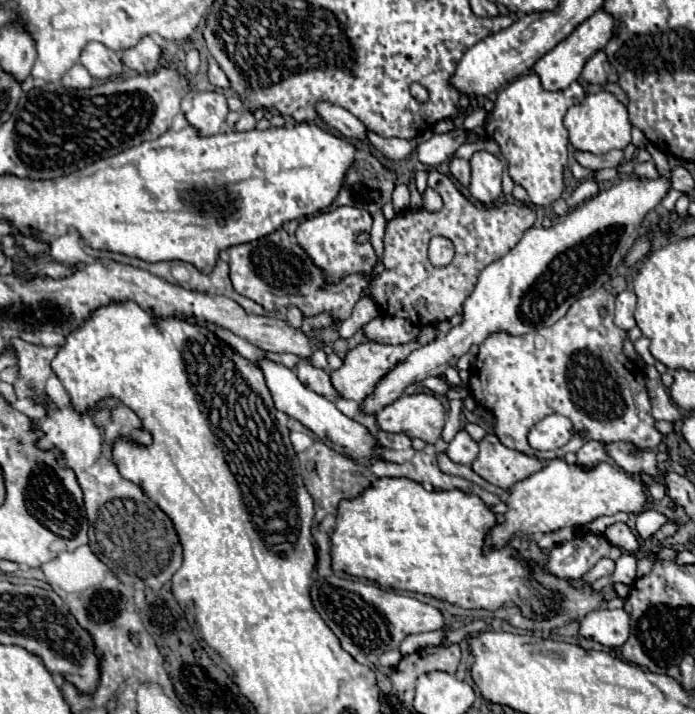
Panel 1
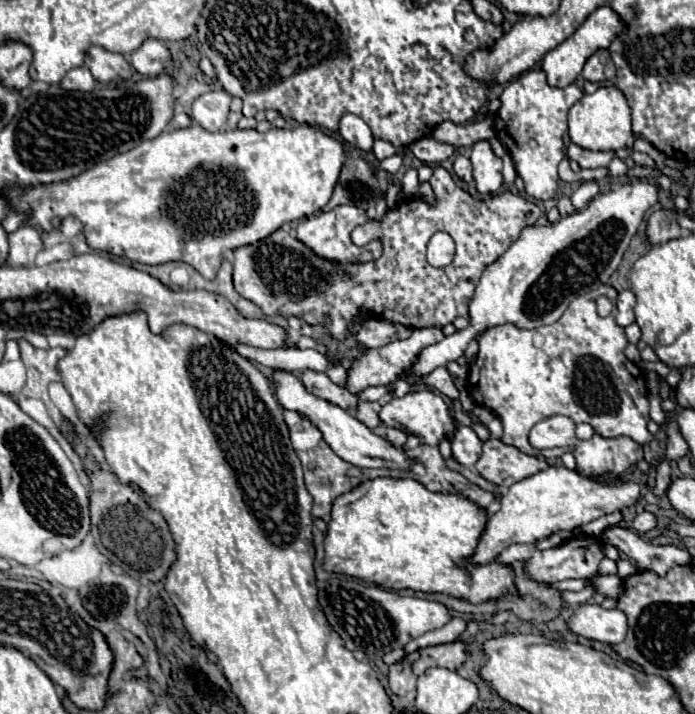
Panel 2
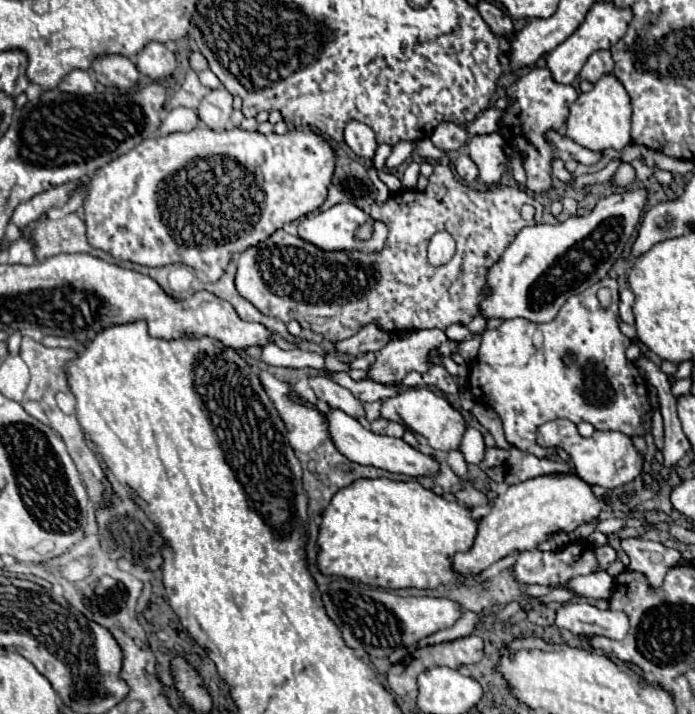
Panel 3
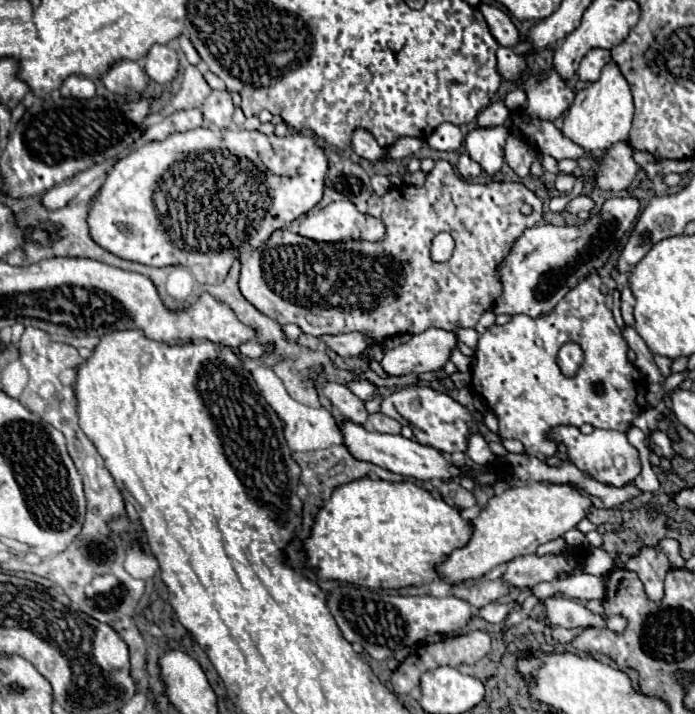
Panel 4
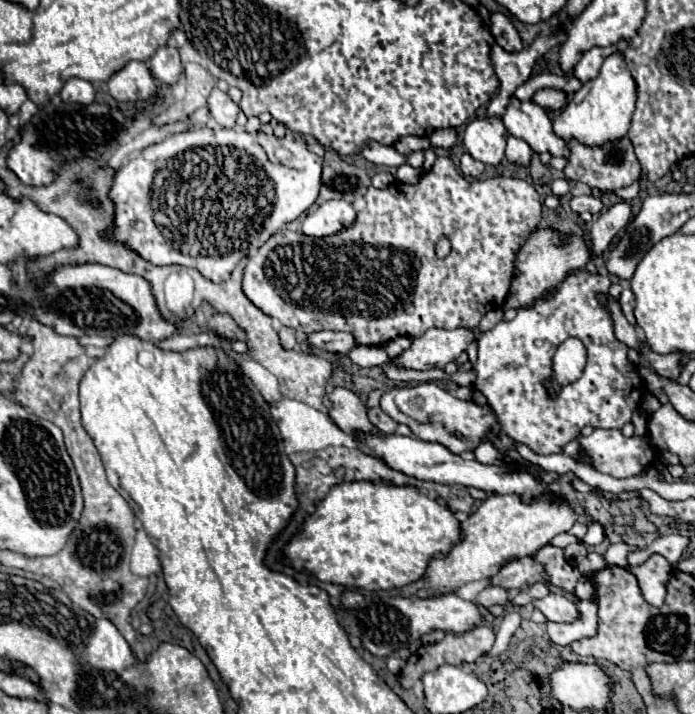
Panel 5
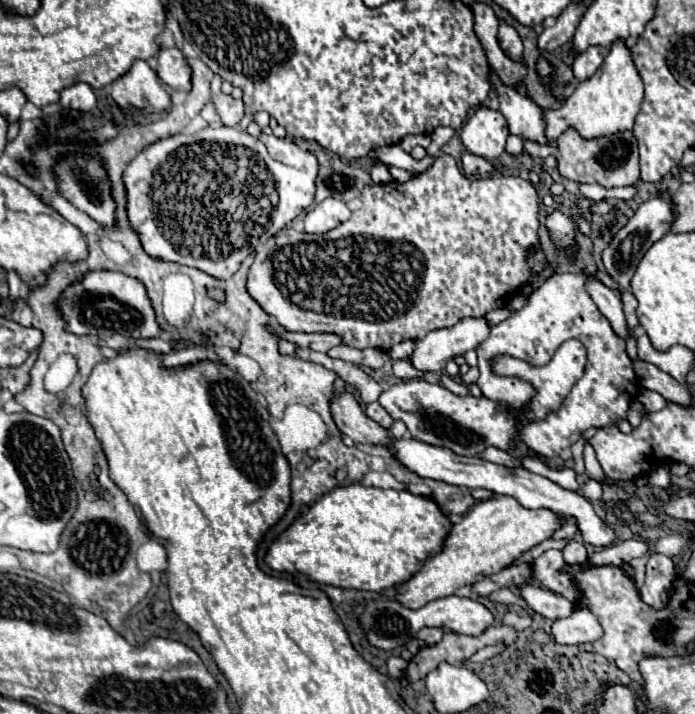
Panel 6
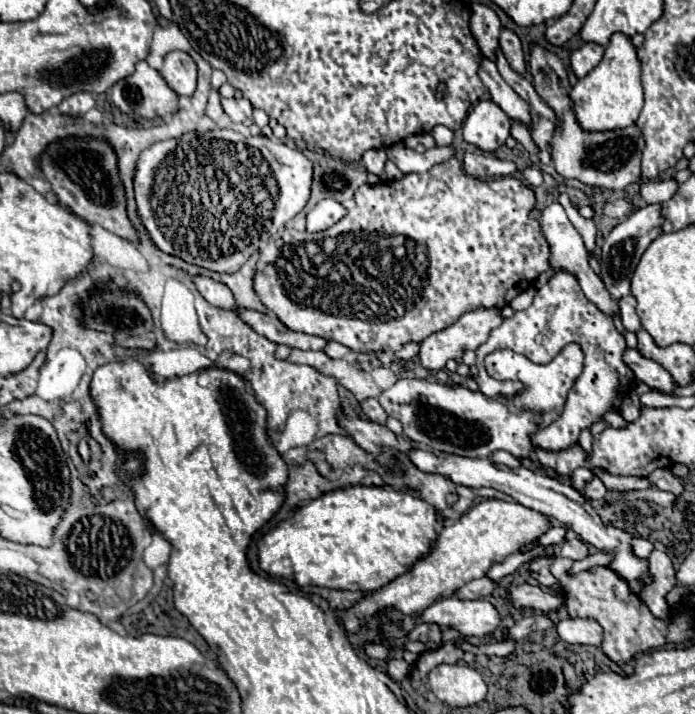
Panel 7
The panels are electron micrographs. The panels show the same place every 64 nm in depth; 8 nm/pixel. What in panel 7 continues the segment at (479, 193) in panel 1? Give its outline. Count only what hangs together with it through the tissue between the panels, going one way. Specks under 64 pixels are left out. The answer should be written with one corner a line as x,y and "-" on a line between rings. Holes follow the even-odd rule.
480,100
468,114
462,134
468,144
494,154
510,136
510,118
492,100

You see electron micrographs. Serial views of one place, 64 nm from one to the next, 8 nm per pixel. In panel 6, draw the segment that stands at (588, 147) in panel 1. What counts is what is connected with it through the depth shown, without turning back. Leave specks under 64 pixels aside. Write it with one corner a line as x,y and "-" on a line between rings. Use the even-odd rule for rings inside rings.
614,42
610,54
604,58
598,72
588,80
580,82
580,86
574,90
574,94
566,100
566,104
560,110
544,112
548,124
546,134
550,134
550,138
556,140
562,132
574,128
582,138
596,140
602,136
632,130
640,102
642,102
642,80
634,70
630,50
624,46
624,42

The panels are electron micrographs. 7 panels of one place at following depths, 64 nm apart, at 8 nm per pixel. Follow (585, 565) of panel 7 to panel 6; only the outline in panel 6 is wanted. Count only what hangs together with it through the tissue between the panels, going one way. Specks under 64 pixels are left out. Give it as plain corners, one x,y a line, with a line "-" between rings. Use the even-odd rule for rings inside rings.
624,540
624,542
614,542
600,552
590,554
590,560
598,566
624,566
636,556
642,556
648,552
648,544
640,540

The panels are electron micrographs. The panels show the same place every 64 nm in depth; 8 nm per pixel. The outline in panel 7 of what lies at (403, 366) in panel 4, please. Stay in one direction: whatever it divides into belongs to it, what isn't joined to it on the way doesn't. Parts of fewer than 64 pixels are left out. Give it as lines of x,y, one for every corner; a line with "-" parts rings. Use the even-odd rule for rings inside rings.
496,308
494,310
476,310
470,314
464,314
456,324
444,328
440,332
434,332
426,340
420,342
420,354
418,354
420,366
434,370
434,372
442,370
448,360
460,360
462,352
476,350
482,342
486,342
488,334
500,324
502,324
502,318
500,318
500,310
496,310

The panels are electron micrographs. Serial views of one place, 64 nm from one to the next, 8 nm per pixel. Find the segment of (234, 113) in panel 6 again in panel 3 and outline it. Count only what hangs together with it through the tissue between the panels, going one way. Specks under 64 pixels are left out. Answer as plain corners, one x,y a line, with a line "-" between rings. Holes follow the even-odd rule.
226,88
212,90
202,98
196,114
212,130
226,128
232,114
232,94

